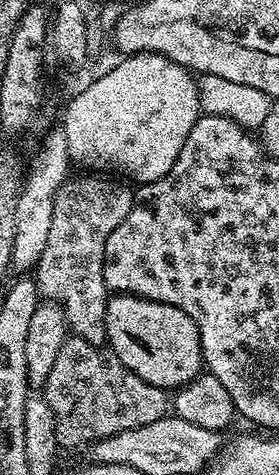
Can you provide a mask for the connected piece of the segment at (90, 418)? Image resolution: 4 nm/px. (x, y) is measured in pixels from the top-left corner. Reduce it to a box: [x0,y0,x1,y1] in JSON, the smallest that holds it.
[42,335,166,450]

